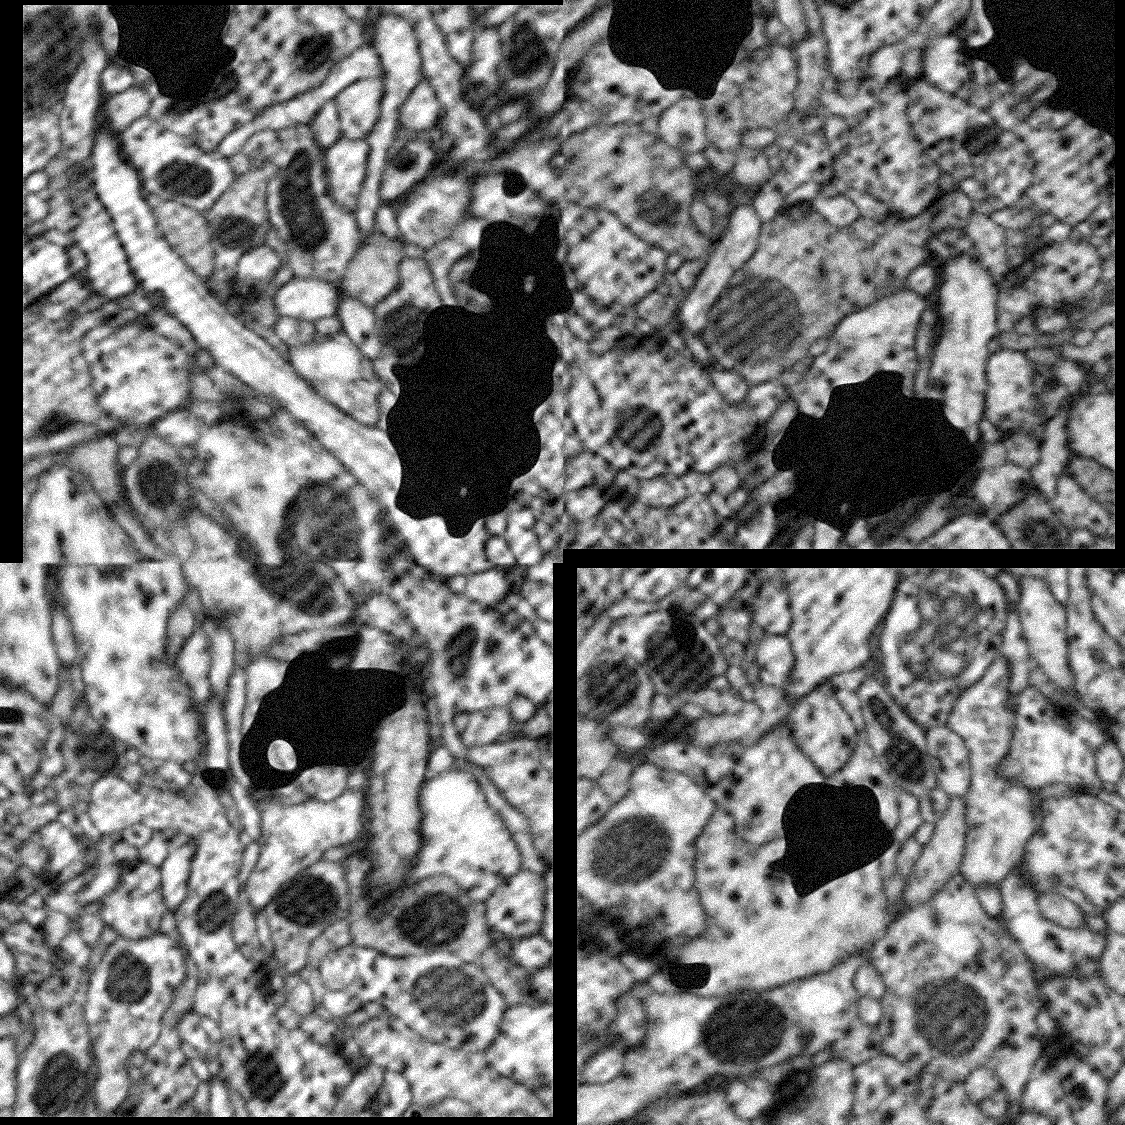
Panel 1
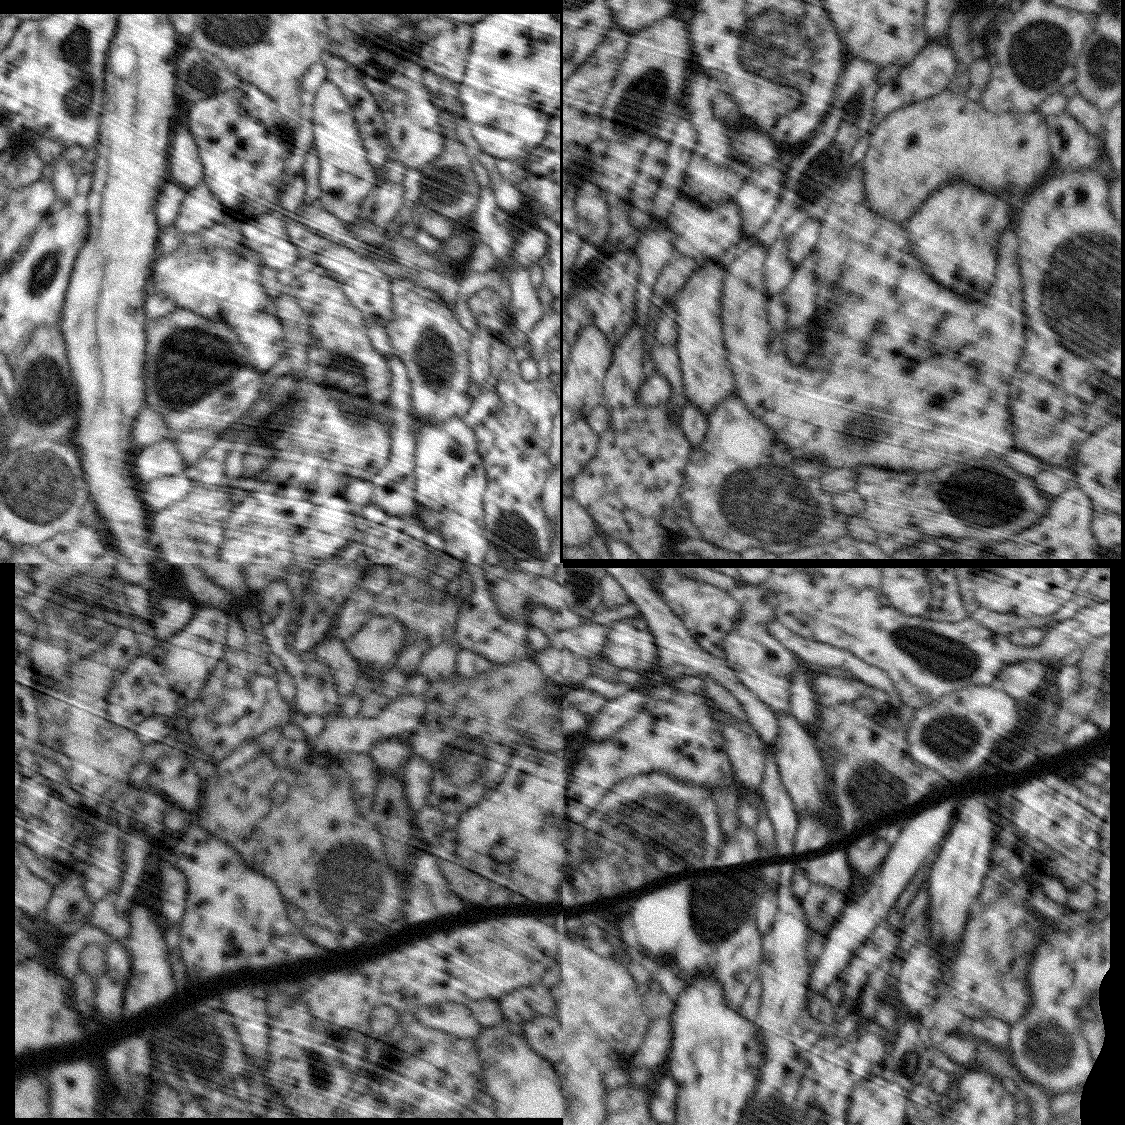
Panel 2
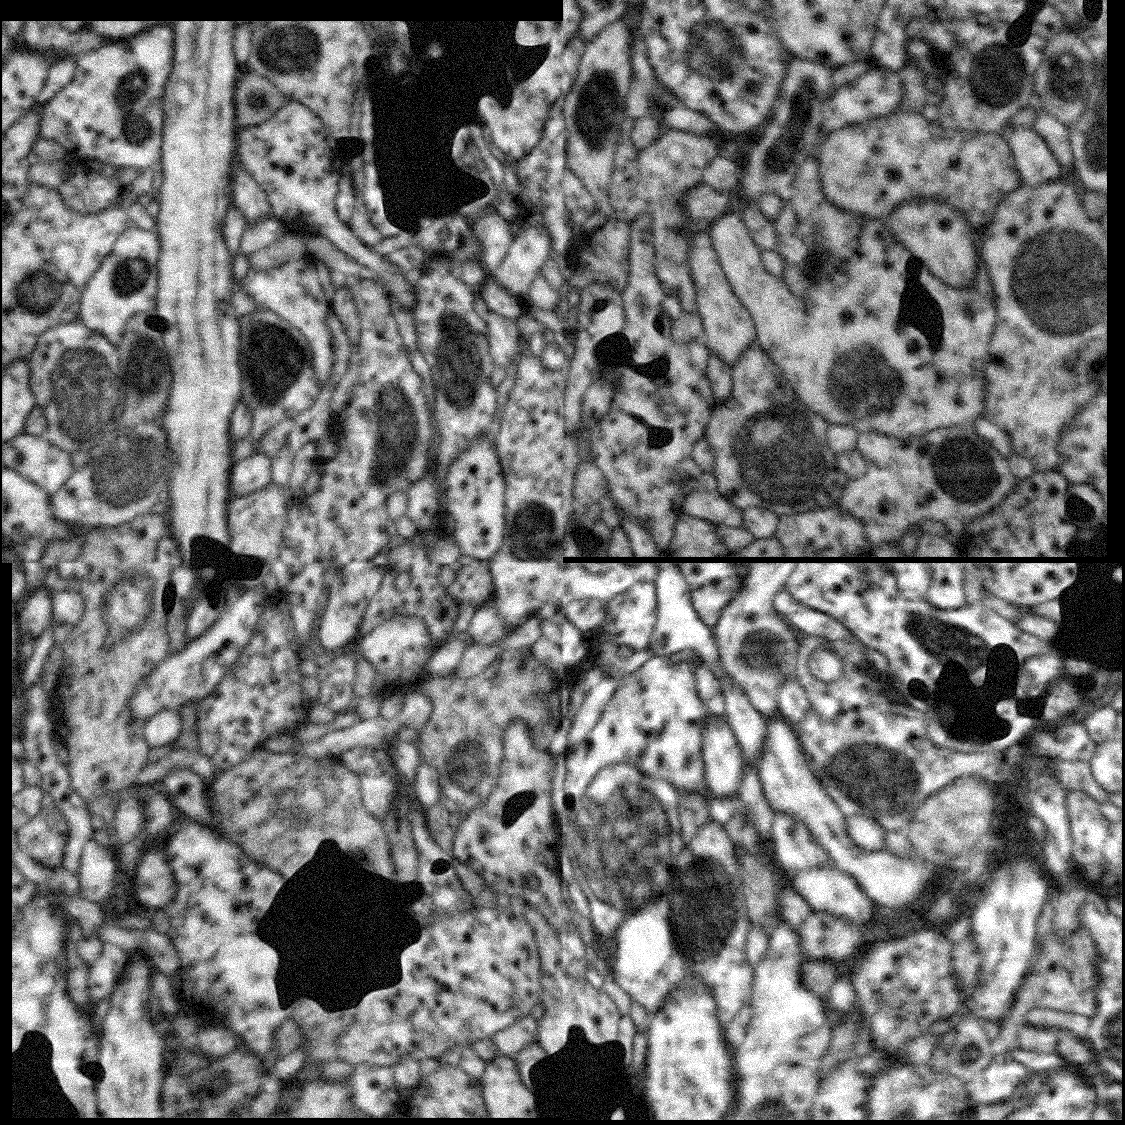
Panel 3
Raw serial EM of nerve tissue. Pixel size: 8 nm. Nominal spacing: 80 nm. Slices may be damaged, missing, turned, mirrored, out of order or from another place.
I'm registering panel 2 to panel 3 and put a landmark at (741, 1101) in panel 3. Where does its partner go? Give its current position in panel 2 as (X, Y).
(752, 1082)

